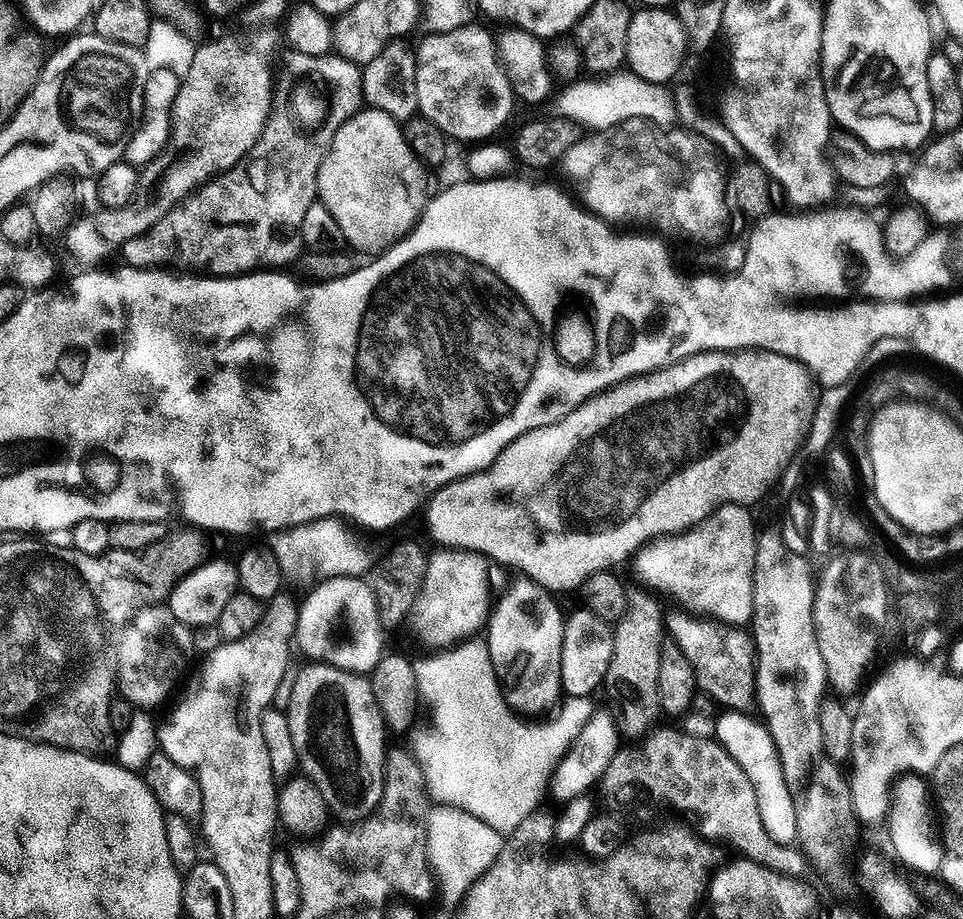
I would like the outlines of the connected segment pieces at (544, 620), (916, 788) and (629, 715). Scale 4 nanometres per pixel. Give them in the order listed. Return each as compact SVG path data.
M528 577L516 578L497 600L495 597L484 627L484 641L490 662L501 681L517 679L528 669L534 674L544 671L549 680L560 678L560 651L566 616L556 600L553 593Z
M904 774L891 785L888 802L888 840L896 851L896 856L908 868L916 872L939 873L940 864L946 852L938 839L937 829L932 829L934 808L930 803L930 788L925 777L920 774Z
M629 591L626 614L622 614L622 618L612 628L613 653L603 683L603 687L608 688L609 698L616 703L619 734L628 742L636 742L647 736L657 723L656 716L661 715L658 658L662 643L662 611L651 591L639 591Z

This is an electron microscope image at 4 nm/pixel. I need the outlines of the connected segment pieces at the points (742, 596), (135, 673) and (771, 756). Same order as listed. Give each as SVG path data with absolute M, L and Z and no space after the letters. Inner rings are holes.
M721 504L720 507L715 508L713 512L699 520L691 528L685 528L677 531L675 534L661 534L655 540L649 540L643 548L636 551L634 563L636 563L636 576L641 580L643 587L648 590L657 590L656 588L665 588L674 599L677 600L677 605L683 606L687 611L693 614L699 614L705 618L711 618L720 621L722 624L729 626L744 626L752 619L752 579L754 578L755 570L755 550L756 539L758 535L758 528L752 525L752 516L747 507L742 504Z
M163 603L143 608L114 644L114 680L119 695L137 709L153 710L171 694L176 679L192 659L192 628L180 622Z
M725 709L721 713L712 728L711 735L738 762L738 766L742 767L743 773L754 787L758 821L760 820L765 832L776 843L782 846L794 844L799 837L795 795L783 770L769 727L754 719L751 713L736 709Z

